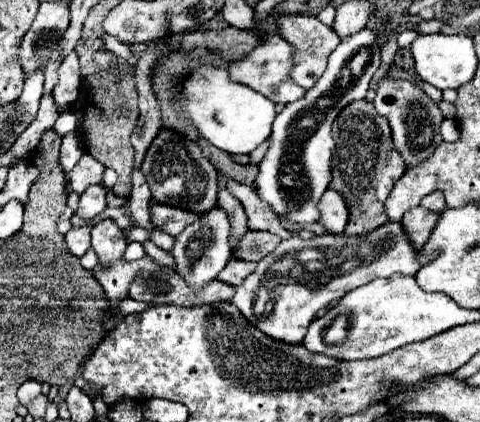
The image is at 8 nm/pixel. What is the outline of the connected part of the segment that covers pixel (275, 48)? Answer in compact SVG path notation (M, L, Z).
M265 34L263 44L259 48L255 48L247 58L229 64L231 80L253 88L255 92L267 96L275 104L295 102L295 100L303 98L303 94L305 94L305 90L291 80L291 76L289 76L291 70L293 70L293 48L289 42L285 42L281 36L275 36L275 34Z

